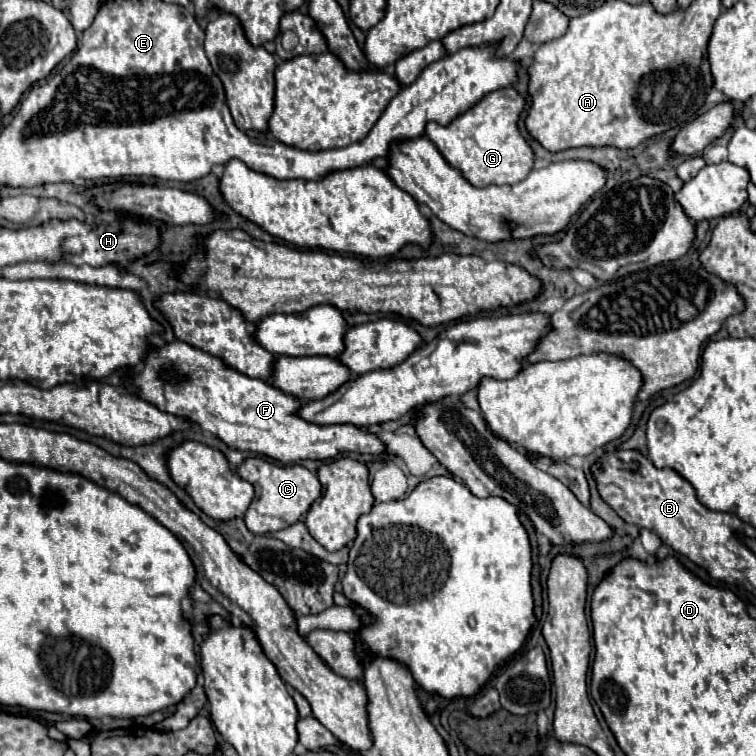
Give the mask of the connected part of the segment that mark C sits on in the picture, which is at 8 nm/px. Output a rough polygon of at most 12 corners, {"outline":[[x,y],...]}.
{"outline":[[259,456],[239,466],[255,484],[245,524],[283,530],[321,496],[317,474]]}

